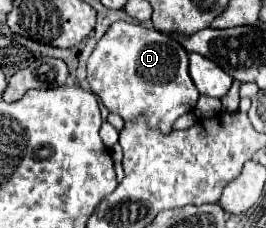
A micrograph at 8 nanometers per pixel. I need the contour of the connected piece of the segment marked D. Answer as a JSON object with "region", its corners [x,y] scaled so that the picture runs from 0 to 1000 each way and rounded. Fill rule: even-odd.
{"region":[[[417,105],[327,272],[327,351],[402,482],[440,491],[470,526],[538,491],[560,544],[613,588],[635,588],[643,544],[718,491],[748,430],[711,333],[711,237],[628,149],[538,105]]]}

